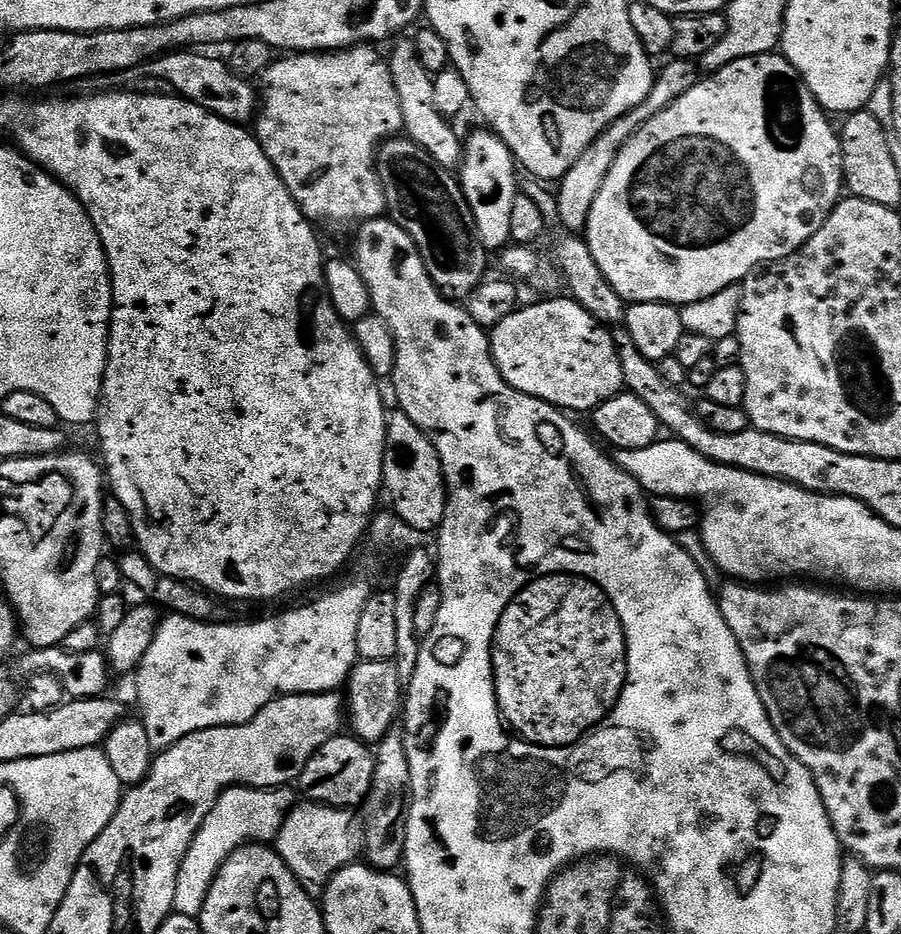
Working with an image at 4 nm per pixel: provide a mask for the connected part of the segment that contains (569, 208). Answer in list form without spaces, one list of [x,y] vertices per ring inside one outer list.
[[[672,58],[668,62],[669,64],[661,72],[659,69],[655,73],[654,83],[648,97],[637,108],[630,110],[622,118],[618,118],[606,130],[602,130],[602,134],[598,134],[598,138],[594,138],[594,142],[586,148],[582,158],[578,158],[578,162],[574,162],[574,166],[570,166],[570,170],[566,170],[564,177],[558,181],[558,187],[554,193],[558,202],[558,214],[561,215],[561,229],[577,234],[587,229],[590,206],[594,206],[594,198],[598,198],[598,190],[602,190],[602,182],[606,182],[606,174],[610,174],[610,166],[614,166],[614,158],[618,158],[622,146],[626,146],[629,138],[647,120],[654,118],[662,110],[666,110],[666,106],[682,98],[686,90],[696,85],[698,68],[693,61]]]

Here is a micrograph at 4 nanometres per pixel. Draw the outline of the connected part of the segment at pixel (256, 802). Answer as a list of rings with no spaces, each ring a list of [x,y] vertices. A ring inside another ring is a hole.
[[[243,786],[225,788],[214,810],[210,810],[206,822],[202,822],[190,850],[184,856],[176,887],[175,911],[182,916],[199,917],[210,886],[218,870],[230,858],[230,854],[234,854],[237,848],[253,842],[275,841],[286,813],[297,803],[297,800],[297,789],[292,786],[271,790]]]

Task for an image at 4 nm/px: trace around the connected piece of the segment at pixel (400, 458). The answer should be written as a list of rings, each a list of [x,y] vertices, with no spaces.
[[[399,410],[388,417],[388,437],[384,451],[384,488],[392,499],[391,511],[395,519],[416,532],[435,533],[444,520],[448,505],[448,490],[444,486],[444,471],[438,458],[438,450],[430,438]]]

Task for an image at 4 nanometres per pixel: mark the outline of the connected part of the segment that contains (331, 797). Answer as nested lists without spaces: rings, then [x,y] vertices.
[[[341,734],[330,738],[330,742],[323,744],[314,754],[314,758],[306,762],[298,788],[305,801],[352,810],[355,809],[355,804],[357,807],[367,800],[374,782],[375,769],[376,758],[373,749],[363,740],[356,739],[355,735]]]

